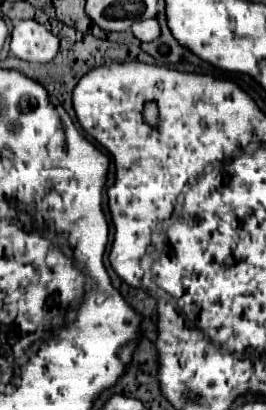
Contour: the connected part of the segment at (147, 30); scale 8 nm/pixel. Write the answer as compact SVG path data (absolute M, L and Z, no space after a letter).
M158 20L136 22L136 24L132 26L132 32L134 32L134 36L136 36L138 40L142 40L142 42L152 42L152 40L160 38L160 34L162 34Z

